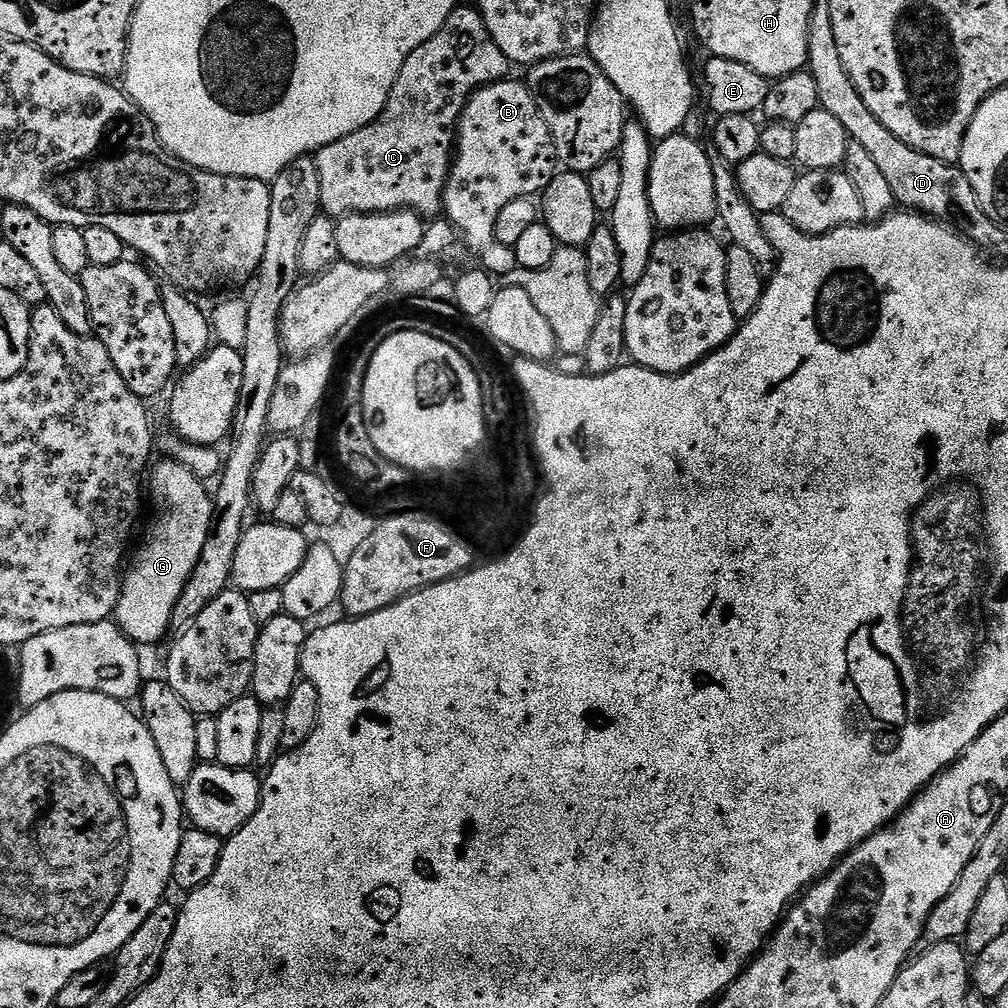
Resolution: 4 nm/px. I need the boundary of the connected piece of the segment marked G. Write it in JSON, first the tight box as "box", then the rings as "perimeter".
{"box":[114,458,212,646],"perimeter":[[[167,458],[160,465],[153,467],[150,472],[150,484],[152,480],[152,504],[156,507],[156,513],[152,516],[152,525],[148,528],[148,533],[144,536],[144,545],[136,552],[136,557],[127,565],[126,571],[123,573],[120,581],[120,597],[116,603],[116,611],[114,613],[115,623],[120,625],[120,629],[124,631],[125,636],[129,636],[133,644],[137,646],[145,646],[144,644],[156,644],[168,632],[168,627],[173,627],[174,621],[172,615],[174,614],[174,606],[178,602],[178,598],[182,594],[182,590],[186,586],[186,582],[190,578],[190,574],[194,574],[194,566],[198,562],[198,558],[202,554],[202,545],[206,543],[206,534],[210,530],[210,522],[212,521],[212,496],[206,489],[205,481],[198,479],[188,467],[184,464],[178,463],[175,458]]]}

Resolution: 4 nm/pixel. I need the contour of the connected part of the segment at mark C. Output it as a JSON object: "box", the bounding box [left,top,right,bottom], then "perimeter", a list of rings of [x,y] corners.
{"box":[314,6,510,218],"perimeter":[[[458,6],[455,8],[452,17],[442,26],[442,30],[438,30],[438,34],[434,34],[434,38],[422,42],[422,46],[418,46],[418,50],[414,50],[414,54],[410,54],[410,58],[406,58],[406,62],[402,62],[402,70],[390,90],[382,114],[378,114],[378,118],[374,118],[374,122],[370,122],[370,126],[366,126],[354,134],[346,134],[342,138],[338,138],[338,142],[325,144],[319,152],[315,153],[314,159],[318,170],[318,182],[320,183],[321,209],[333,218],[349,214],[399,212],[401,210],[417,212],[422,218],[435,217],[441,211],[444,203],[444,187],[448,181],[448,173],[452,170],[454,159],[456,126],[460,122],[460,116],[463,114],[465,106],[468,105],[468,99],[472,97],[477,88],[485,88],[488,84],[497,84],[500,80],[505,79],[509,75],[508,68],[510,69],[510,61],[506,58],[506,54],[502,54],[502,50],[498,50],[494,38],[490,38],[490,30],[486,30],[486,22],[480,17],[479,11],[475,7]]]}

